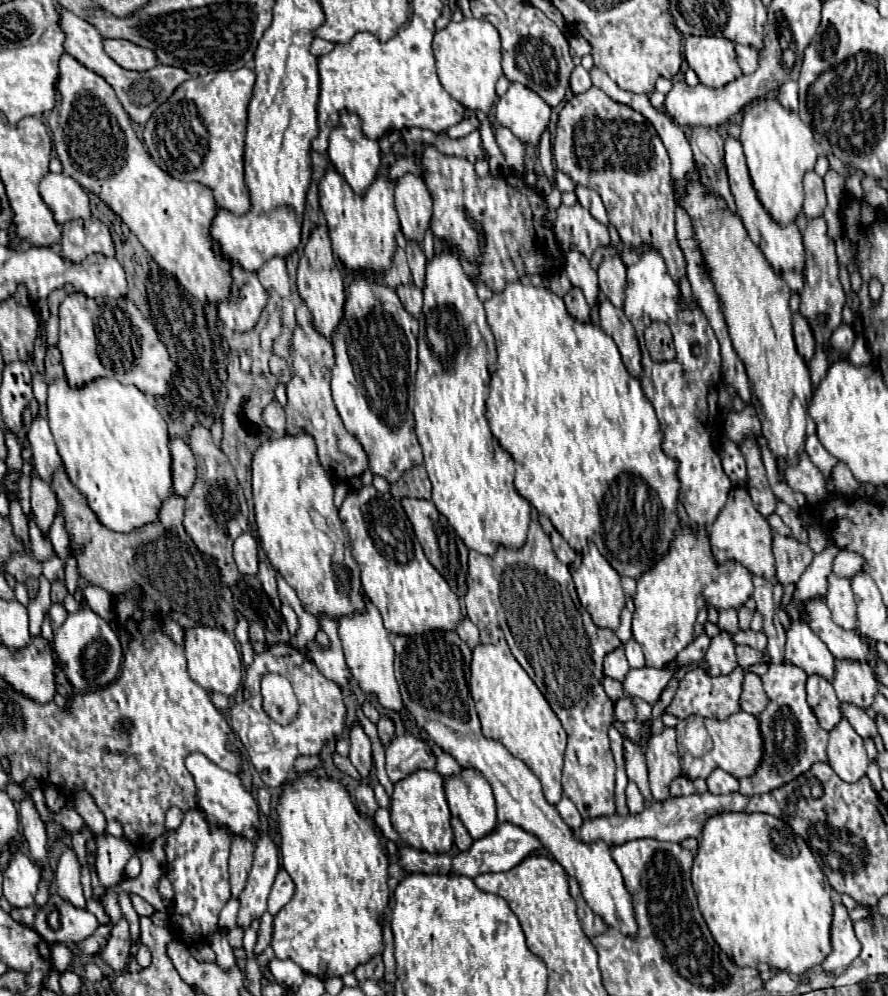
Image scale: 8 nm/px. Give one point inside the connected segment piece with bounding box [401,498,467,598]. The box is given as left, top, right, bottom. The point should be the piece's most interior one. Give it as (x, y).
(444, 549)

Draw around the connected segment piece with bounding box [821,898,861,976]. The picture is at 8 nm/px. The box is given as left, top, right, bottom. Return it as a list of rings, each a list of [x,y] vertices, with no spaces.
[[[835,898],[835,904],[833,904],[833,910],[835,910],[833,912],[833,926],[831,926],[833,952],[825,958],[821,968],[827,974],[839,976],[859,956],[861,944],[859,944],[859,940],[853,932],[853,922],[849,918],[847,908],[837,898]]]

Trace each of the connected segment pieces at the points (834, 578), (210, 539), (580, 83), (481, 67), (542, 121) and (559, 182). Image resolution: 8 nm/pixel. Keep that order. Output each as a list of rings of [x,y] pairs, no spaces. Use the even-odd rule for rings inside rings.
[[[837,574],[829,576],[829,590],[825,596],[825,604],[831,610],[831,618],[841,628],[857,626],[857,606],[851,590],[851,582],[847,578],[839,578]]]
[[[195,424],[189,432],[189,446],[193,446],[193,454],[197,458],[197,482],[193,490],[187,494],[185,504],[185,530],[193,538],[195,546],[203,552],[215,558],[217,568],[221,570],[221,578],[225,584],[235,584],[239,578],[239,570],[233,560],[233,540],[243,534],[237,516],[245,516],[247,522],[247,500],[243,496],[243,490],[237,482],[235,470],[229,462],[229,458],[221,452],[219,446],[213,444],[209,428],[203,424]]]
[[[575,66],[573,74],[571,74],[571,90],[575,94],[581,94],[585,90],[591,88],[591,78],[589,78],[589,72],[583,68],[583,66]]]
[[[465,18],[461,22],[449,22],[435,34],[433,52],[437,62],[437,74],[443,88],[465,108],[487,114],[495,104],[495,84],[503,76],[501,70],[501,40],[497,28],[485,20]]]
[[[513,82],[497,102],[497,122],[527,146],[539,144],[541,134],[549,126],[549,114],[551,108],[543,98],[525,86],[517,86],[517,82]]]
[[[555,170],[555,186],[561,190],[561,192],[573,192],[575,190],[575,184],[571,182],[569,176],[565,176],[563,172]]]

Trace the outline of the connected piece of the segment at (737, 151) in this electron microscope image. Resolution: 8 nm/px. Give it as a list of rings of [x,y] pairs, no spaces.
[[[731,136],[725,138],[725,168],[727,168],[727,176],[729,176],[731,194],[733,194],[735,204],[737,204],[737,214],[741,216],[741,220],[745,222],[745,228],[749,230],[749,238],[761,248],[761,252],[765,254],[767,262],[773,266],[775,272],[803,272],[803,266],[805,266],[805,246],[803,246],[799,228],[795,224],[779,226],[765,212],[765,208],[761,206],[761,202],[757,200],[757,194],[753,190],[741,142],[737,138],[731,138]]]

